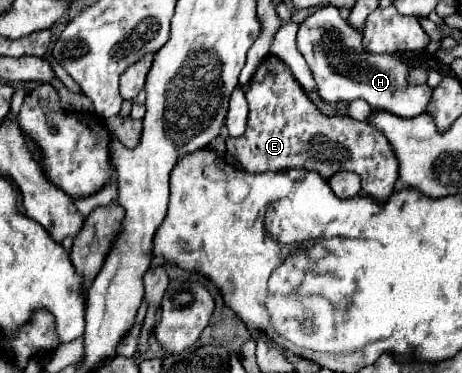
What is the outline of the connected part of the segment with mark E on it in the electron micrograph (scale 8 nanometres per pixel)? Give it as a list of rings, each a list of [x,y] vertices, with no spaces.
[[[268,56],[258,66],[246,92],[246,100],[250,106],[246,132],[238,138],[226,138],[228,152],[236,156],[242,170],[256,174],[304,168],[316,170],[322,178],[330,178],[342,170],[352,170],[362,178],[362,190],[376,202],[386,202],[394,192],[398,160],[384,134],[368,122],[348,116],[330,118],[322,114],[280,58]]]

